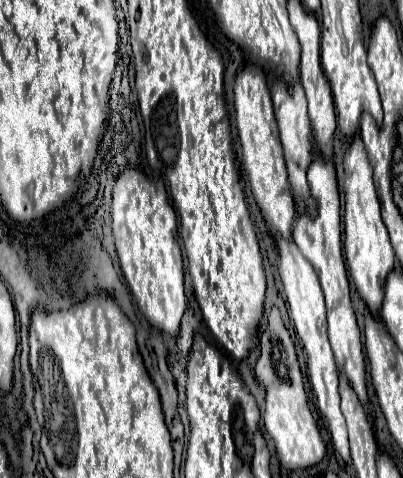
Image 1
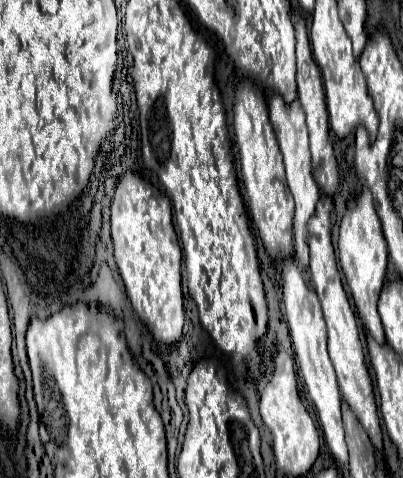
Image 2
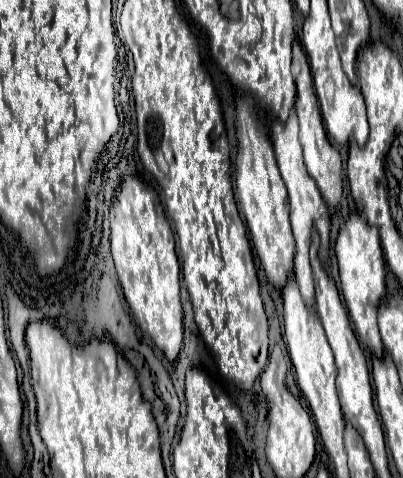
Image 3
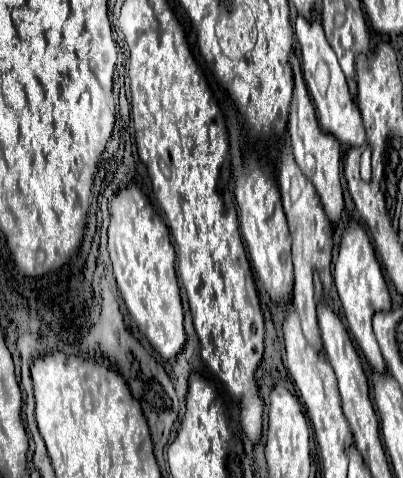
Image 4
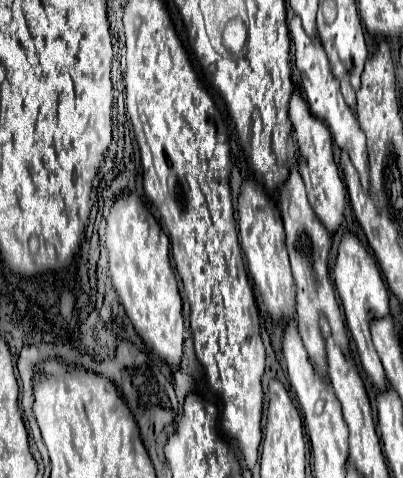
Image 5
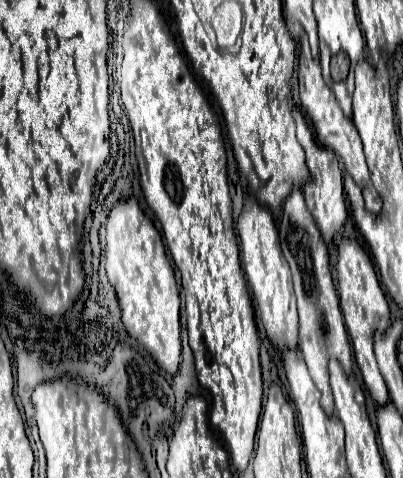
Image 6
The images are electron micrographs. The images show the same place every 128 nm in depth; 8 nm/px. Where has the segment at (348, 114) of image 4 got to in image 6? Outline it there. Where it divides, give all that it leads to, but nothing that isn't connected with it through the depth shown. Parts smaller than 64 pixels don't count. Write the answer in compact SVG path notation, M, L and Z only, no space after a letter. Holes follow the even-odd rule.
M300 32L300 58L298 58L298 88L300 88L300 106L306 112L308 120L312 122L312 128L316 132L316 140L334 150L336 156L342 158L346 172L354 178L354 182L362 188L362 196L364 196L364 208L372 214L378 214L382 210L382 200L376 192L376 188L370 182L370 172L364 160L364 152L362 152L362 140L356 132L356 126L350 122L350 118L346 118L342 114L342 108L338 106L334 94L330 92L330 88L326 86L324 78L322 78L322 70L320 70L320 62L312 60L310 56L310 46L308 46L308 38L304 36L304 32Z

